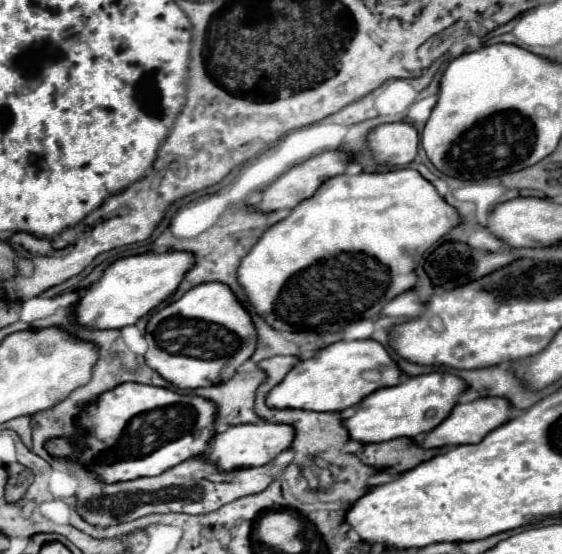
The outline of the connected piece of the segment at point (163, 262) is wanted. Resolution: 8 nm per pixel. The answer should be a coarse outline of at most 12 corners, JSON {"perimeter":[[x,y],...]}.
{"perimeter":[[192,254],[110,264],[78,300],[88,328],[136,324],[176,292]]}

